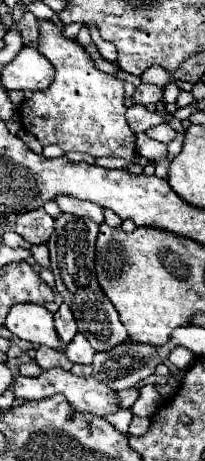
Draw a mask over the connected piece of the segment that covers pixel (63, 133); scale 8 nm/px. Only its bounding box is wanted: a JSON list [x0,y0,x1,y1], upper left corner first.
[19,20,137,160]

